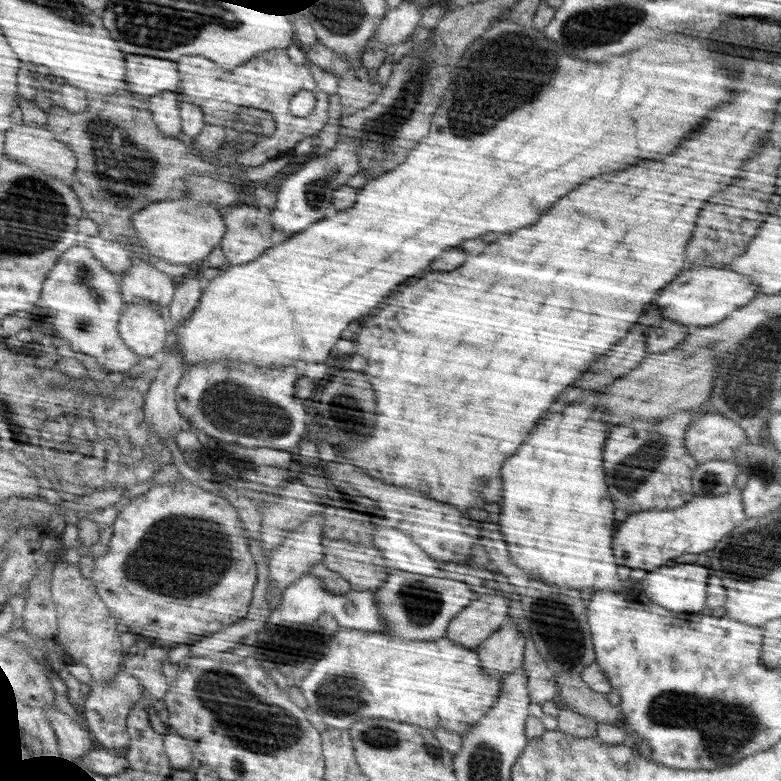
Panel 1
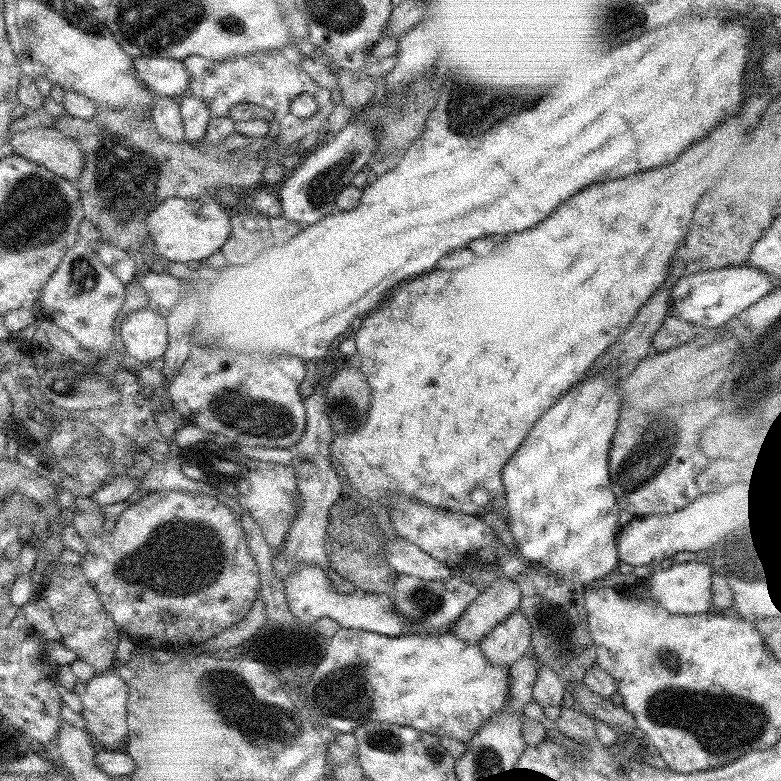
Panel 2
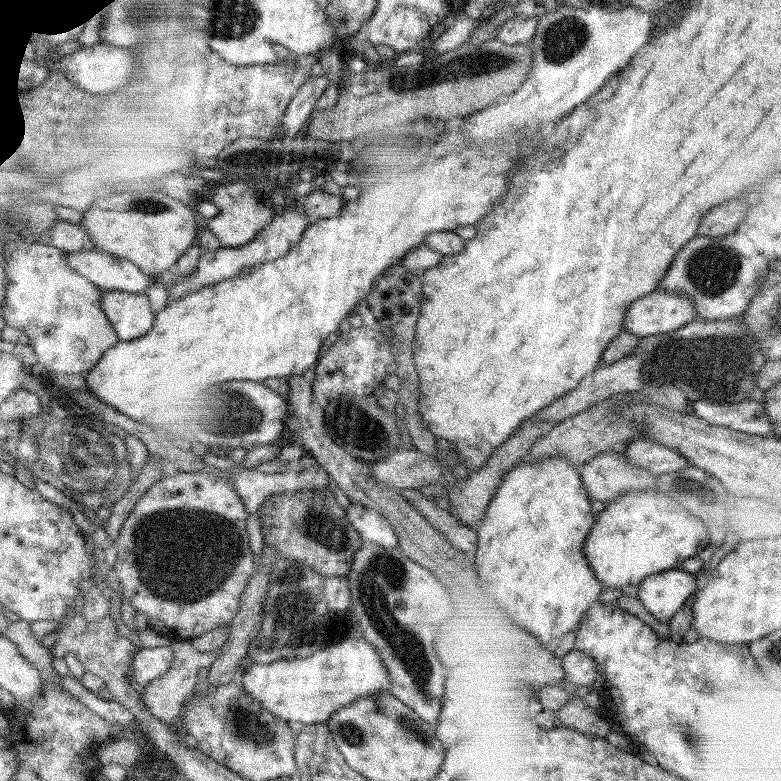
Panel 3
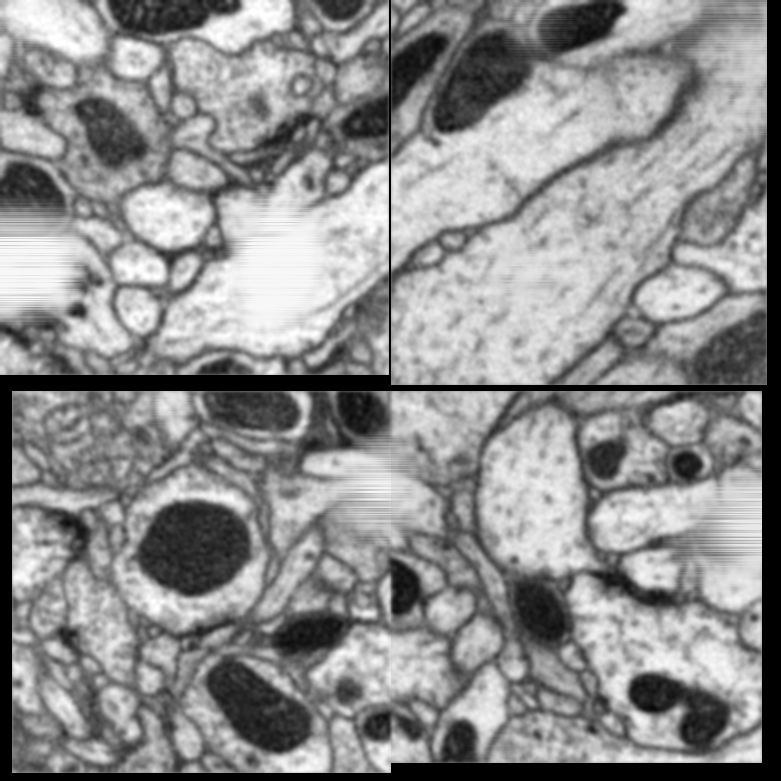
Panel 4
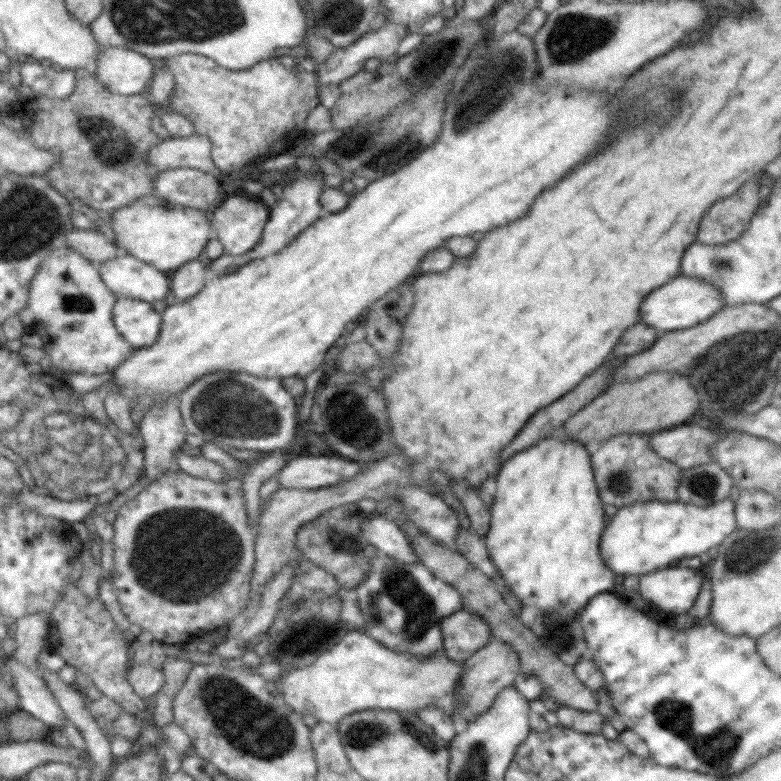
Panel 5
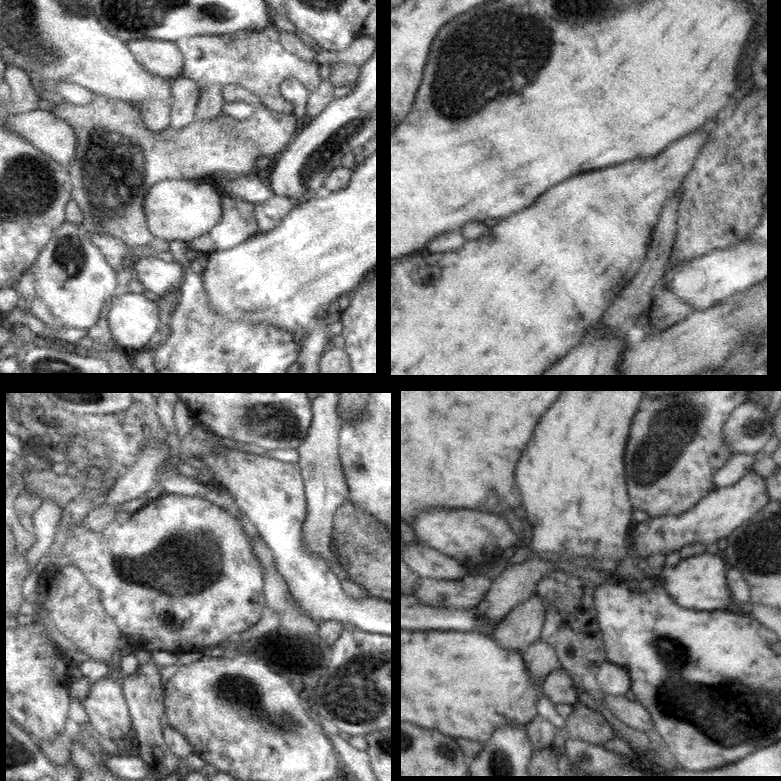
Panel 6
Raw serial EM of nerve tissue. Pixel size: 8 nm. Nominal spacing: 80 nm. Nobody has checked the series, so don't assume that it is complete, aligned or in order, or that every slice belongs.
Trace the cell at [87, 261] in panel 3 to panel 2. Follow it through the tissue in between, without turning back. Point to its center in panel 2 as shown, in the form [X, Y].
[162, 288]

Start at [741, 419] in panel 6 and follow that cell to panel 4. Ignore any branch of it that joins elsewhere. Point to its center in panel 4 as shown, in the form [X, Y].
[679, 422]

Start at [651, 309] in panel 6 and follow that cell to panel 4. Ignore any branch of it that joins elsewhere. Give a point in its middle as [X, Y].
[631, 333]

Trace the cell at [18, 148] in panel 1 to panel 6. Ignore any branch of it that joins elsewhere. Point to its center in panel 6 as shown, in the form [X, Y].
[44, 130]

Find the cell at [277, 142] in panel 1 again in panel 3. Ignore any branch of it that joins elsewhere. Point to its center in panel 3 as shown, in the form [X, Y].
[213, 103]

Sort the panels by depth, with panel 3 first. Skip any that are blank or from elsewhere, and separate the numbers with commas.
3, 5, 4, 1, 2, 6

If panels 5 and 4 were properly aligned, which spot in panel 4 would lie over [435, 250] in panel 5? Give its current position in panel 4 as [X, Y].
[420, 244]

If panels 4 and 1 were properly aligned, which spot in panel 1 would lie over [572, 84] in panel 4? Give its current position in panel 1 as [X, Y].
[587, 90]

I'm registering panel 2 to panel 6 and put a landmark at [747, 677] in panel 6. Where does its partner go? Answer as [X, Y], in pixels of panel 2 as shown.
[737, 682]

